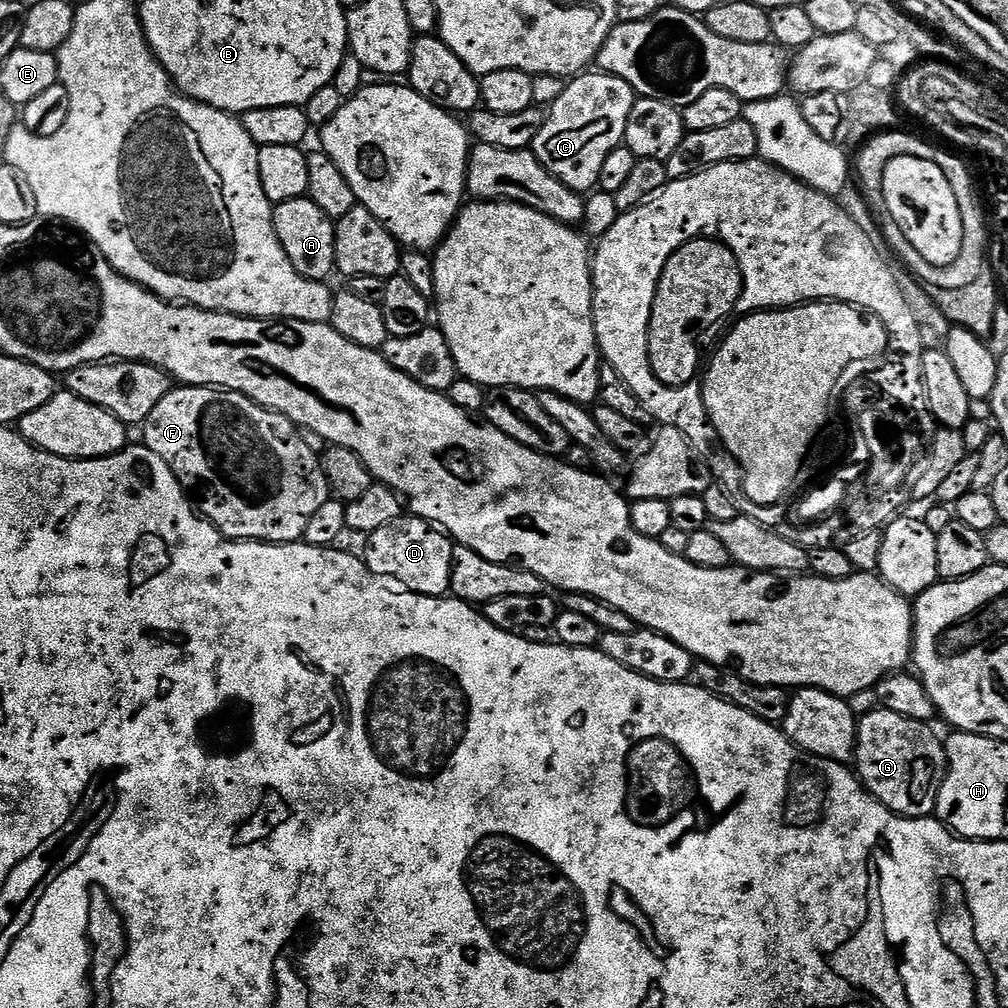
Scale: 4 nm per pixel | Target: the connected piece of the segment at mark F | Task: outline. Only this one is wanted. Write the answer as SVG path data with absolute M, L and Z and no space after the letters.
M173 387L172 392L166 394L166 398L158 402L158 406L154 406L154 410L142 425L142 431L144 431L143 447L154 450L154 454L158 454L158 458L162 458L166 466L170 466L170 470L176 475L184 491L194 501L200 515L209 520L229 540L254 540L261 544L295 544L303 541L304 531L310 523L310 517L322 506L322 502L330 498L326 474L320 465L320 456L304 441L305 433L282 413L271 412L269 408L258 406L258 402L237 392L225 392L223 388Z

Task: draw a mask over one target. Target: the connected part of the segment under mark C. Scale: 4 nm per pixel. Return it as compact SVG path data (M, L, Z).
M599 70L585 71L569 79L562 98L547 109L542 130L538 130L538 138L534 138L530 151L554 178L575 192L591 193L599 185L602 165L610 150L624 143L626 122L637 99L635 90L622 82L622 78Z

